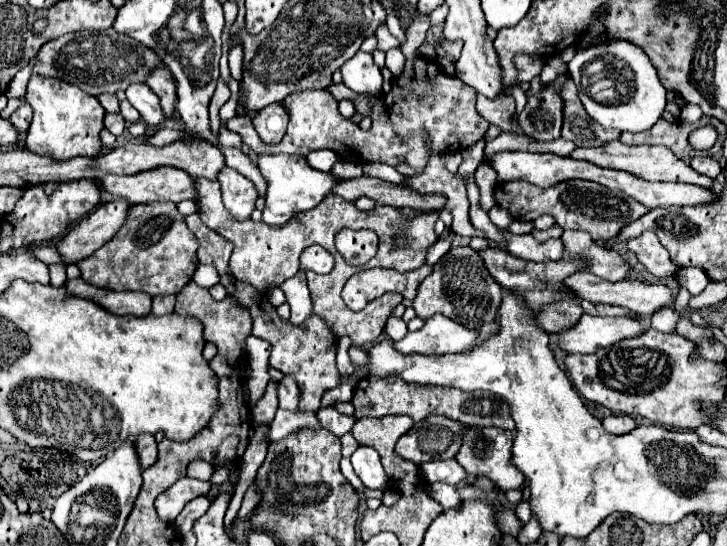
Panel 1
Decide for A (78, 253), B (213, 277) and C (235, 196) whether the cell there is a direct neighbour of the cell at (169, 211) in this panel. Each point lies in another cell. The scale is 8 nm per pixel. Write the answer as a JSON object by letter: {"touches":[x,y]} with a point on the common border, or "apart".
{"A":{"touches":[110,239]},"B":{"touches":[193,272]},"C":"apart"}

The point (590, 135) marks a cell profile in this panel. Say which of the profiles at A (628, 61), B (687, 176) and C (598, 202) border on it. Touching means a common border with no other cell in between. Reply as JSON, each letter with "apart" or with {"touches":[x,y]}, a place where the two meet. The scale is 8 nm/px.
{"A":{"touches":[585,108]},"B":{"touches":[597,146]},"C":"apart"}

